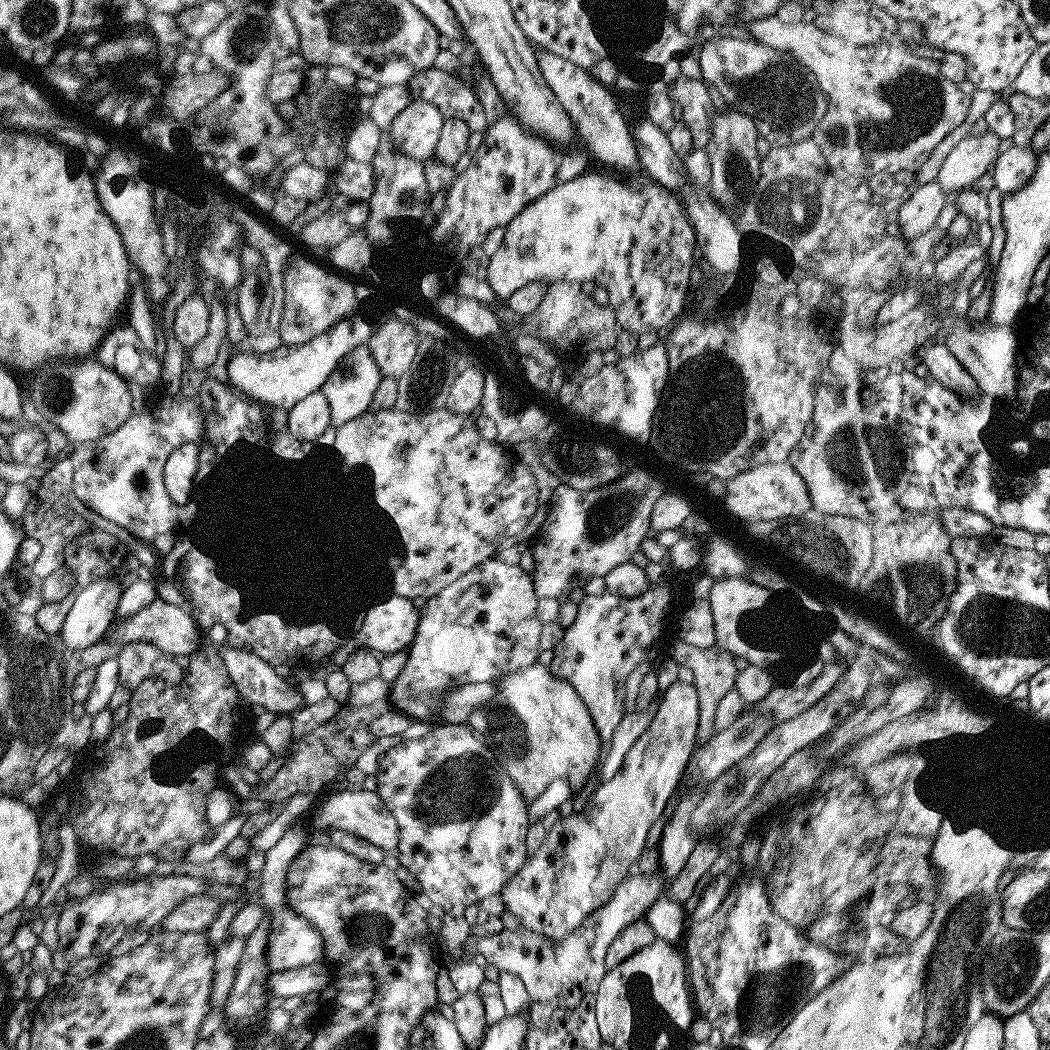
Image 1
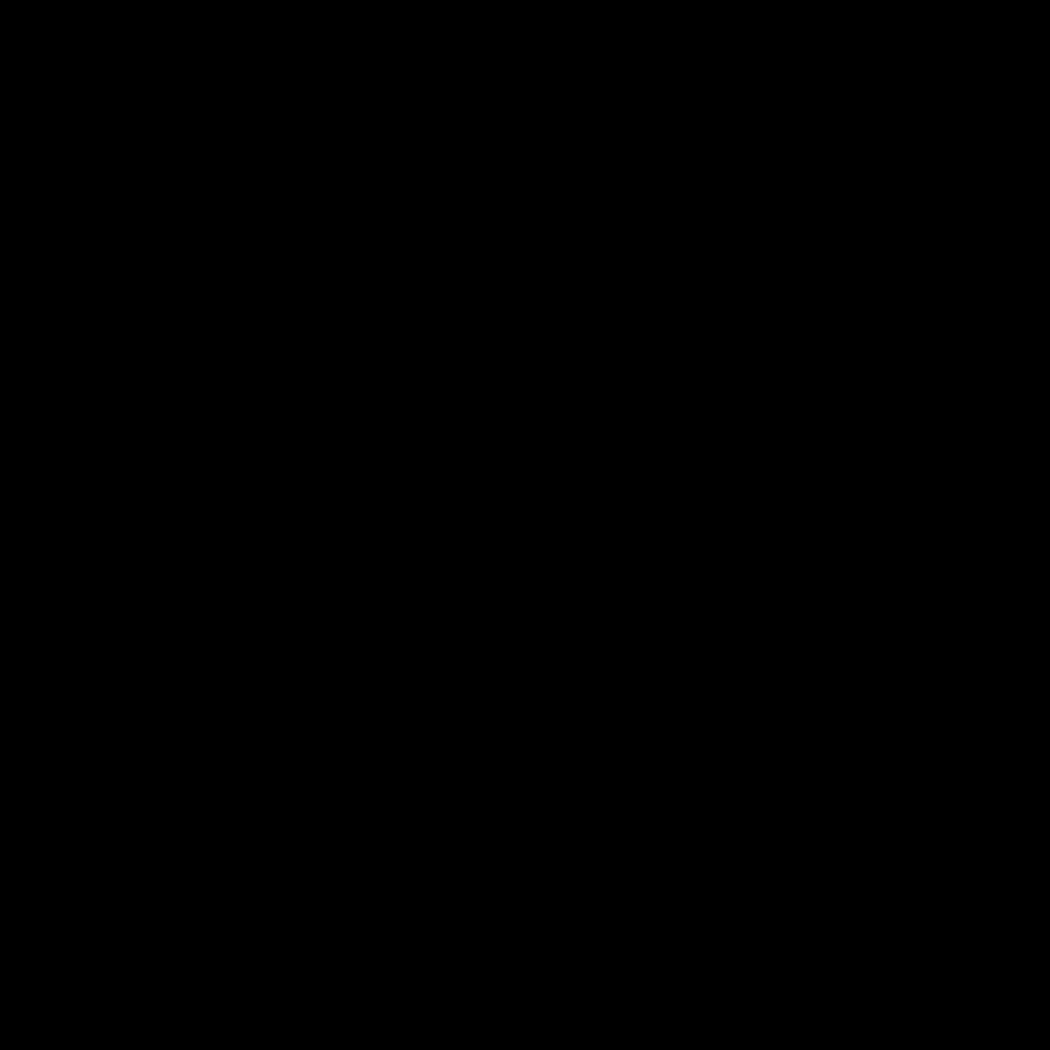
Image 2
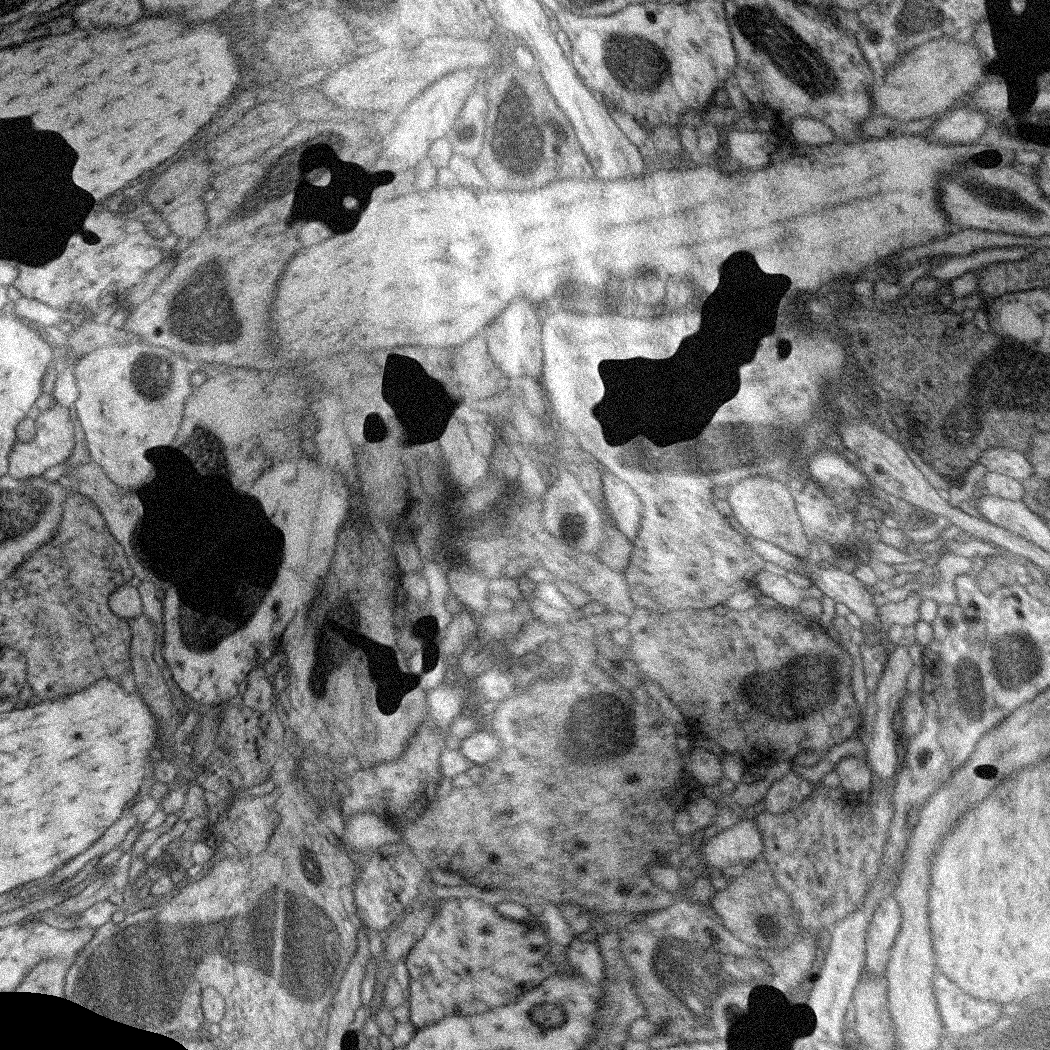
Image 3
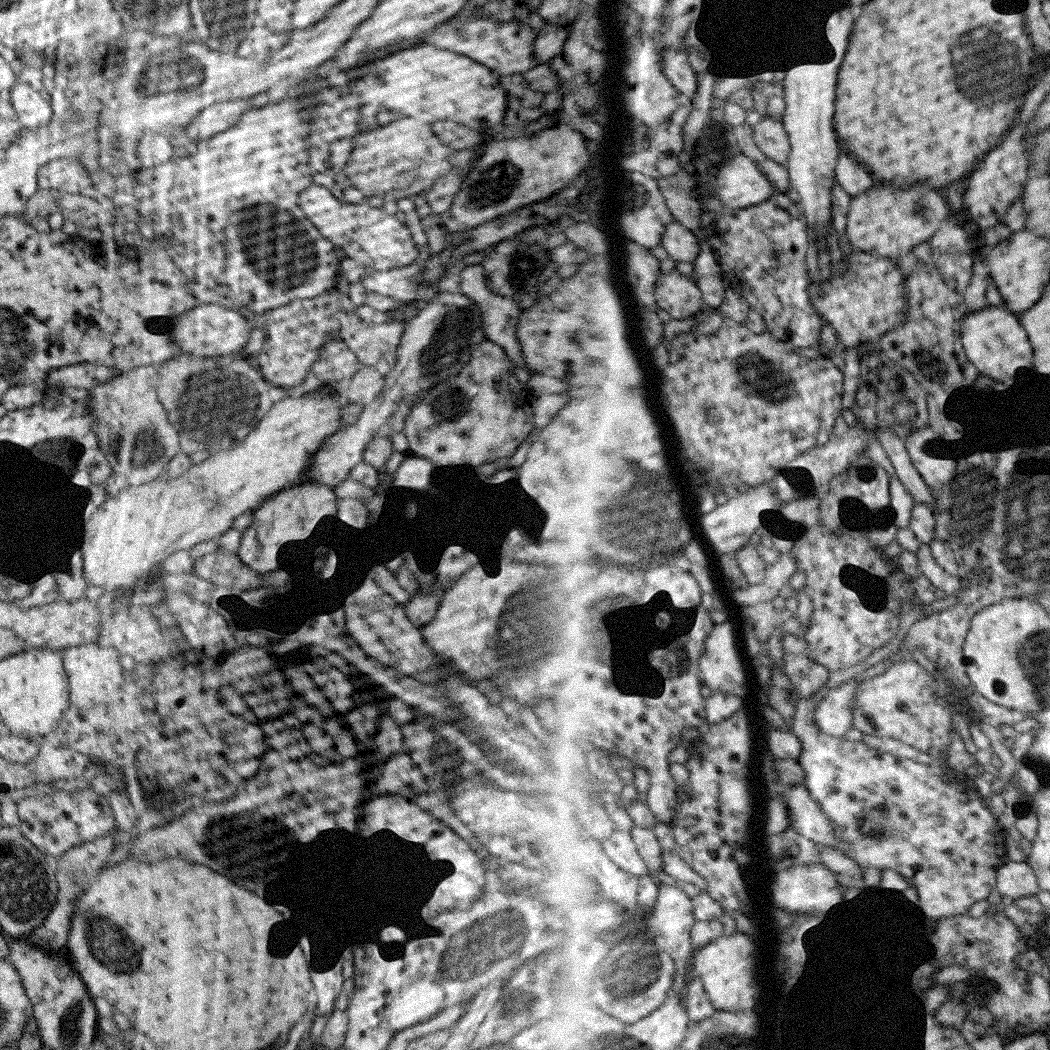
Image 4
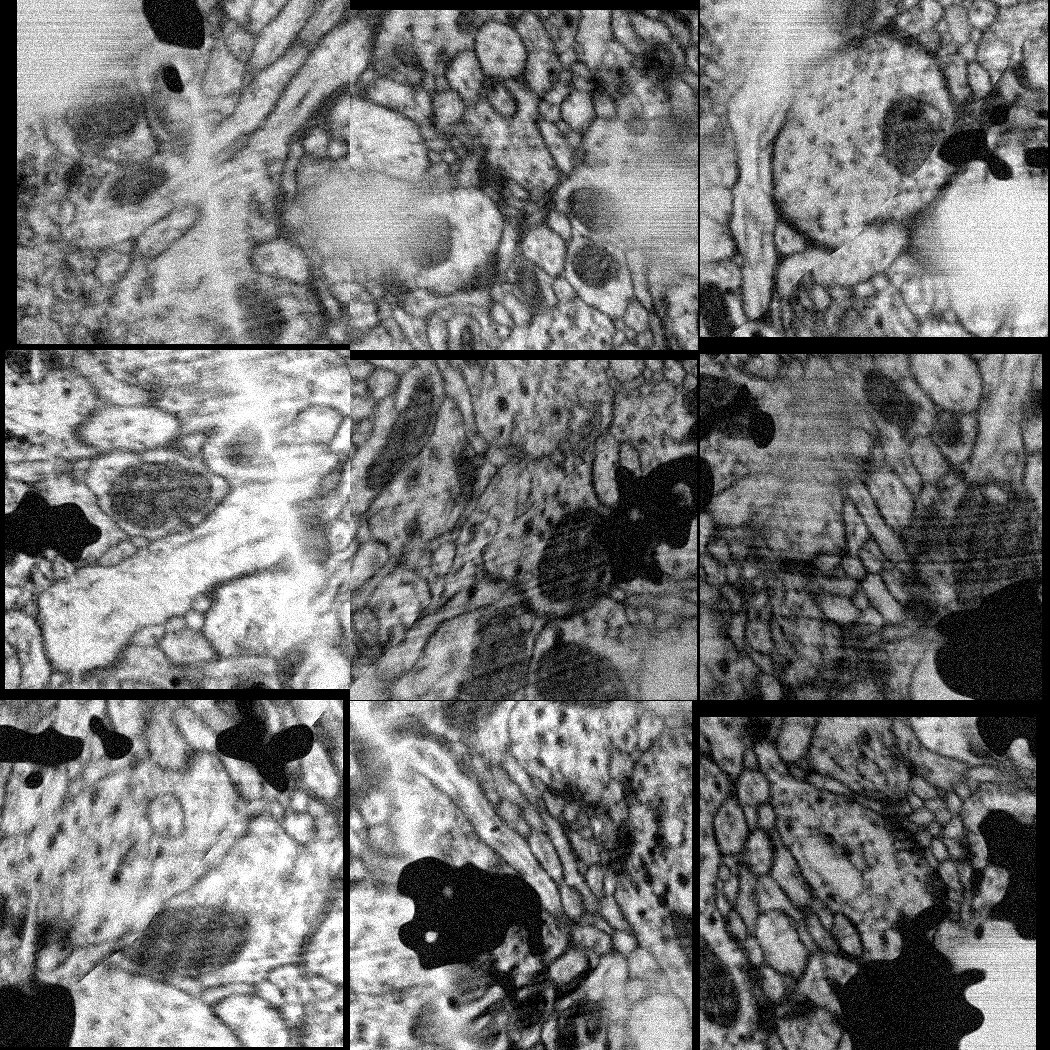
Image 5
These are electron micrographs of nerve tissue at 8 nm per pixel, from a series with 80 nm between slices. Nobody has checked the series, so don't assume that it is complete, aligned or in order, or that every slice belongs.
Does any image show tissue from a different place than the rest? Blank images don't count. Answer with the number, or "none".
3

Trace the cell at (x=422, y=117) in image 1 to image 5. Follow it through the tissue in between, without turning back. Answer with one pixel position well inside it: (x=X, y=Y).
(x=503, y=53)

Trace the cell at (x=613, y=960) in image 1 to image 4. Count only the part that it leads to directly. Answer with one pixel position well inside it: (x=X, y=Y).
(x=402, y=776)

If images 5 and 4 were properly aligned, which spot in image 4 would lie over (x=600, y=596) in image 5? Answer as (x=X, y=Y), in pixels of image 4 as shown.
(x=674, y=566)

